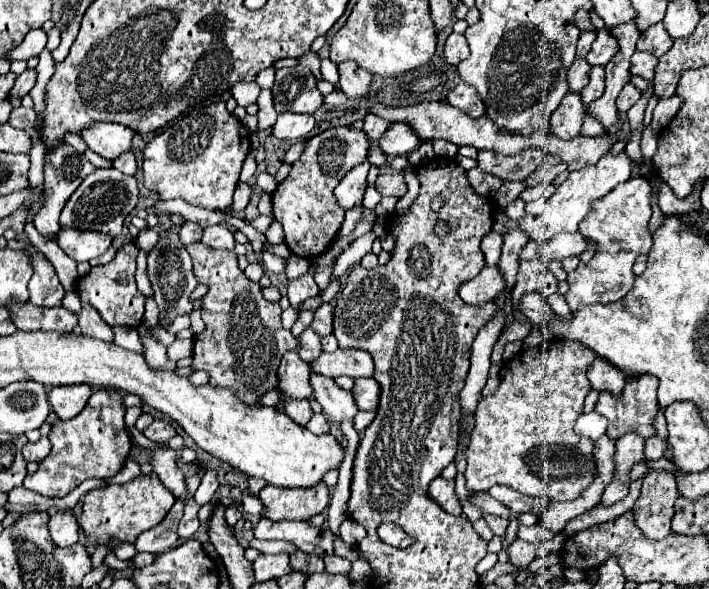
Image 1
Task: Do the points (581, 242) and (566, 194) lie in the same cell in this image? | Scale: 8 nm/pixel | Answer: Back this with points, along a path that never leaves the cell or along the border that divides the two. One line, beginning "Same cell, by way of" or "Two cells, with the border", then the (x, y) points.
Two cells, with the border (541, 245), (546, 245), (556, 234), (579, 231)

